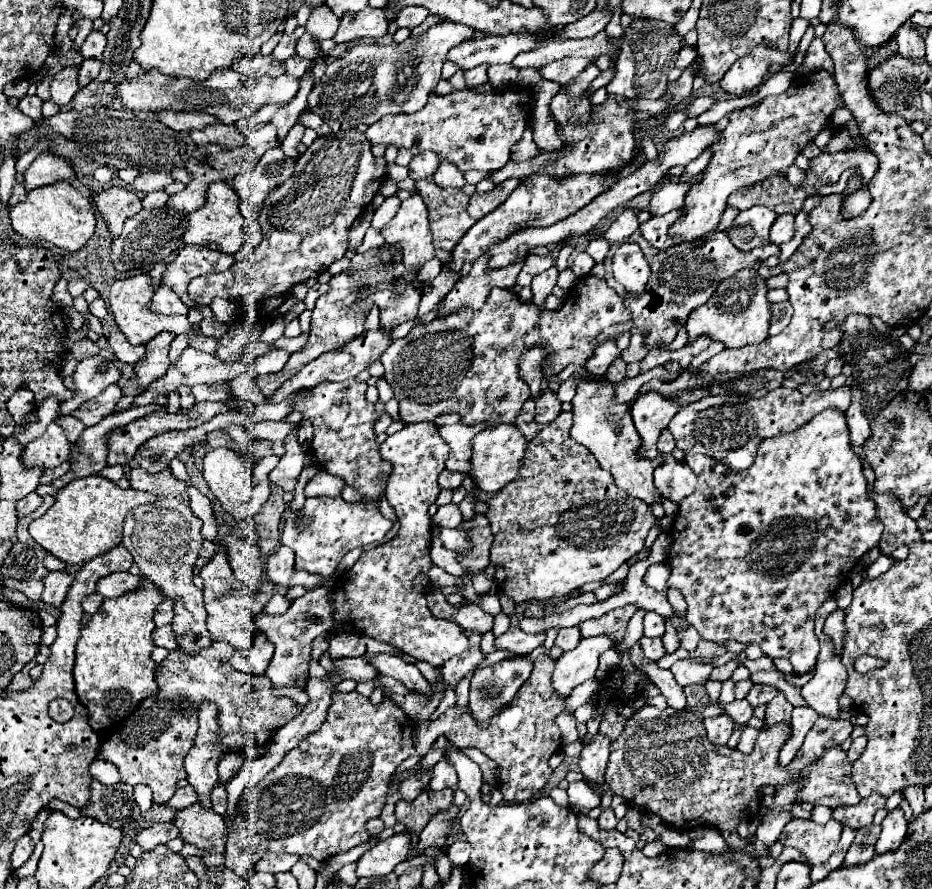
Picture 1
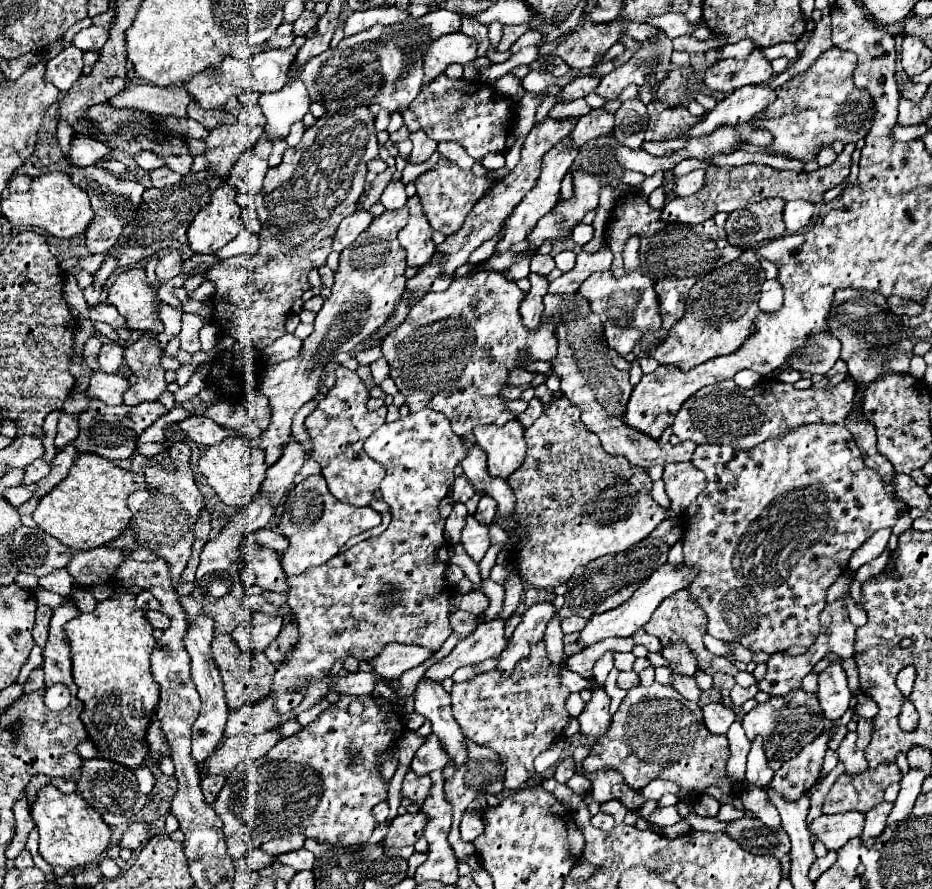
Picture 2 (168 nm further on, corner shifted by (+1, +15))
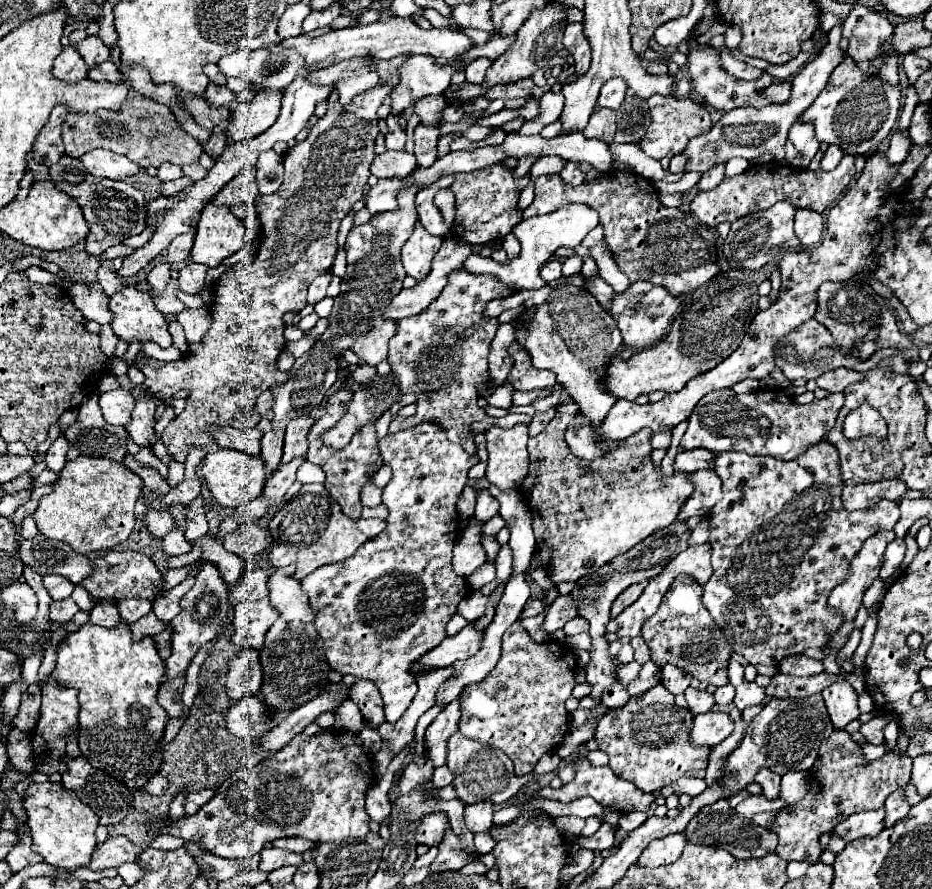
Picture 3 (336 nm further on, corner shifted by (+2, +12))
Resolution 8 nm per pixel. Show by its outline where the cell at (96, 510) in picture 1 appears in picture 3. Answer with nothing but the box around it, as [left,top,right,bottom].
[33,457,143,553]

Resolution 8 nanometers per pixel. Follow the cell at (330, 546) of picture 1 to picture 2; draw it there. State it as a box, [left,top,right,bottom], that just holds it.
[278,474,382,576]

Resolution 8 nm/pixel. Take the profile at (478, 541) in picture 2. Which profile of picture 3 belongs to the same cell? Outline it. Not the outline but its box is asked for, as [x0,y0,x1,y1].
[481,515,503,537]

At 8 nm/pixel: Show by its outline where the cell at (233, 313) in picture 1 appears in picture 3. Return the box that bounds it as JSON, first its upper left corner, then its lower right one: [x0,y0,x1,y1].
[179,263,207,295]

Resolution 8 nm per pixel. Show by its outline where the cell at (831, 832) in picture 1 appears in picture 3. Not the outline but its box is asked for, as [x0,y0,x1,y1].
[831,809,885,843]

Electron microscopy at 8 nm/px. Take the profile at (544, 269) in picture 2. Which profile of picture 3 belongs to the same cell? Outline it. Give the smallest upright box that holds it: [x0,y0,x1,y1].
[541,261,561,283]

